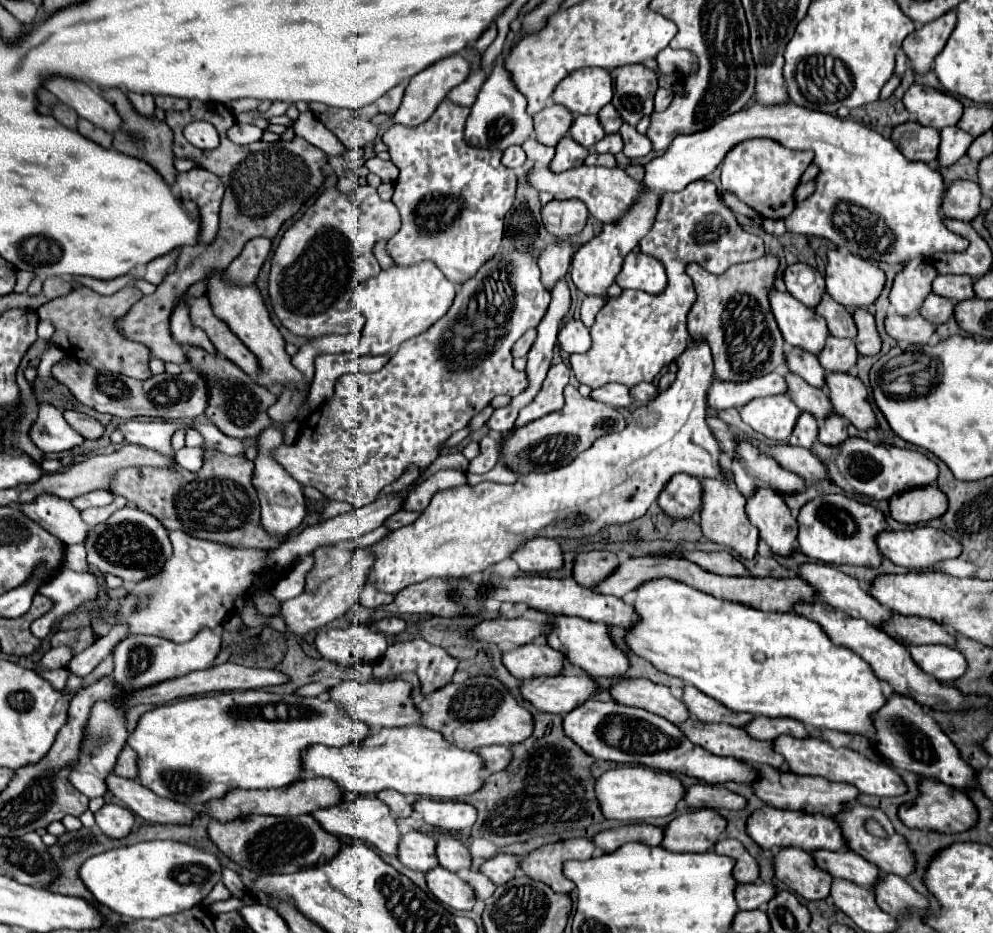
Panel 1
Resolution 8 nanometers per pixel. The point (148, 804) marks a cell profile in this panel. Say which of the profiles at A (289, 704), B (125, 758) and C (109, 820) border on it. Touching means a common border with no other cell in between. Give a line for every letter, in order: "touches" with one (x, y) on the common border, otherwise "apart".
A: touches (165, 796)
B: touches (124, 776)
C: touches (129, 809)

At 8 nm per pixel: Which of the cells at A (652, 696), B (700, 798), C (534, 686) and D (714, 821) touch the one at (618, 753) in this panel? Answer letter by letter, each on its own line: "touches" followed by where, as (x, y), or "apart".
A: touches (645, 710)
B: touches (710, 783)
C: touches (577, 706)
D: apart

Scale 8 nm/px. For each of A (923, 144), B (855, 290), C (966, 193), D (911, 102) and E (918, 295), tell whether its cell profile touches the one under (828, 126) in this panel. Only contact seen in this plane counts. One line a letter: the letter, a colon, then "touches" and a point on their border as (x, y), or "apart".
A: touches (905, 156)
B: touches (855, 254)
C: touches (941, 201)
D: apart
E: touches (916, 257)

